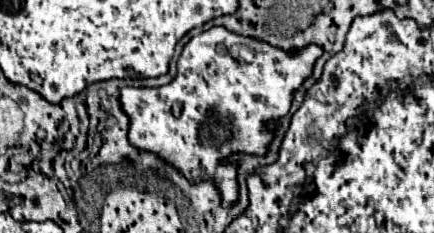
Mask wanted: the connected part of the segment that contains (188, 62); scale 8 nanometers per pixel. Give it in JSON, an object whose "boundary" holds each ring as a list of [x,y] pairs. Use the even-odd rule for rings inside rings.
{"boundary":[[[212,26],[210,30],[192,36],[190,42],[182,48],[176,62],[176,76],[170,84],[158,88],[118,88],[122,112],[130,118],[130,144],[136,146],[140,152],[156,154],[194,184],[210,180],[220,192],[220,202],[224,208],[232,208],[238,204],[238,164],[232,158],[236,154],[268,154],[280,118],[286,116],[290,110],[294,92],[312,74],[312,66],[322,54],[322,46],[318,44],[306,44],[304,48],[294,50],[282,50],[270,44],[262,44],[264,48],[258,48],[258,44],[258,40],[234,34],[228,28]]]}

